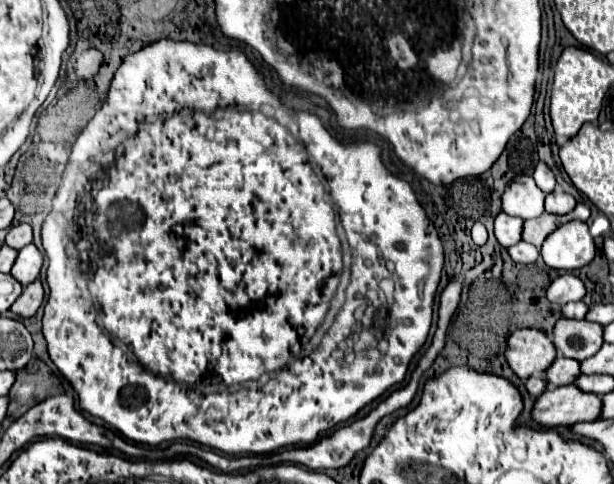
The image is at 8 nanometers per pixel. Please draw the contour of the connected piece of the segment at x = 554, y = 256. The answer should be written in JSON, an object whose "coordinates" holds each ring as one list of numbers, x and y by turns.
{"coordinates":[[571,221,555,229,541,247,541,257,551,269,573,271,593,261,595,243,587,223]]}

